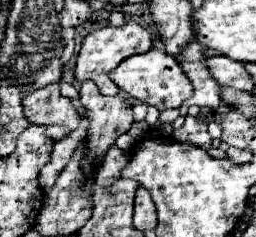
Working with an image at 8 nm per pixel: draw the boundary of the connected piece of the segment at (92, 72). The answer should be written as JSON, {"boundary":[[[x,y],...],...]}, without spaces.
{"boundary":[[[127,22],[123,28],[115,28],[115,26],[107,26],[107,28],[99,28],[93,30],[85,40],[83,46],[79,50],[77,56],[77,66],[75,66],[75,80],[77,84],[83,84],[85,80],[93,80],[99,88],[101,94],[105,96],[115,96],[119,94],[119,88],[115,82],[109,80],[109,72],[113,68],[117,68],[125,58],[135,56],[135,54],[143,54],[149,52],[153,48],[153,38],[149,34],[147,28],[141,28],[135,22]]]}

